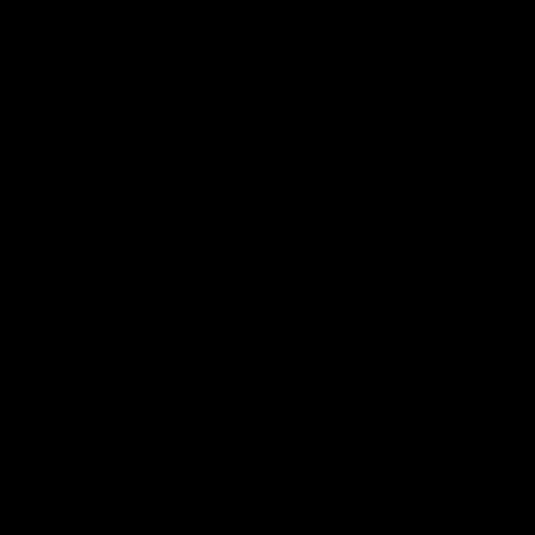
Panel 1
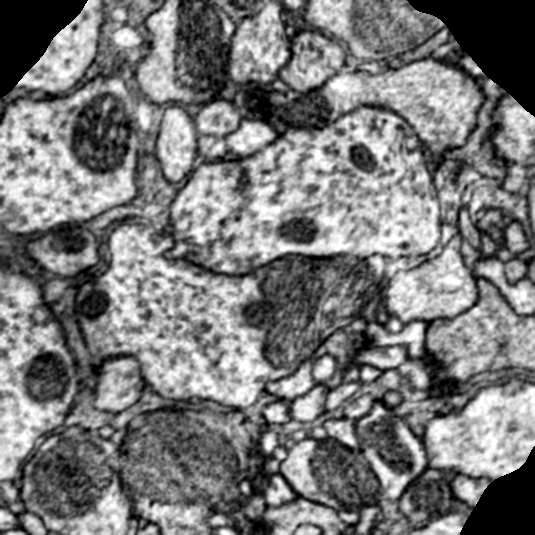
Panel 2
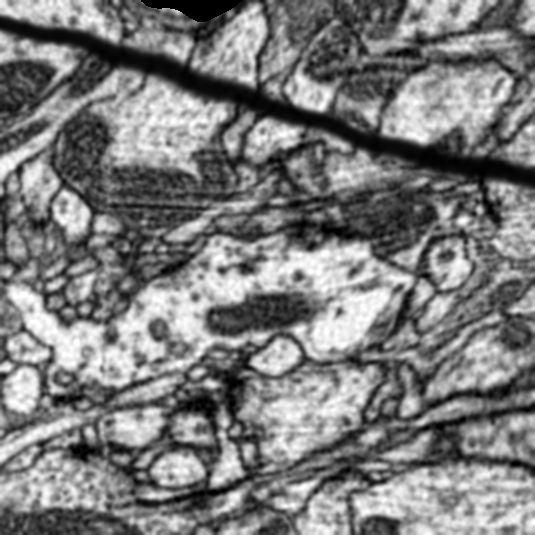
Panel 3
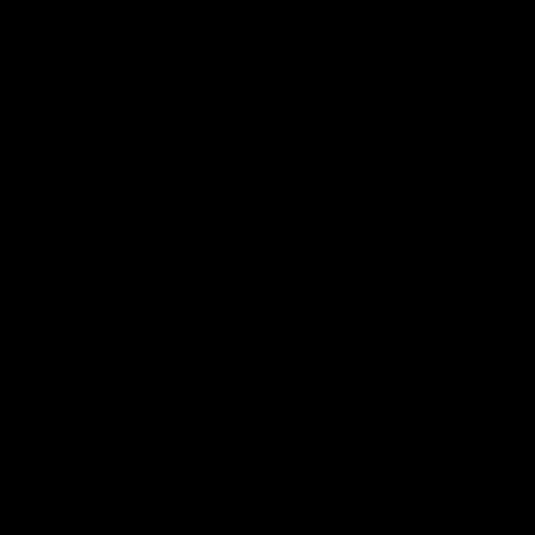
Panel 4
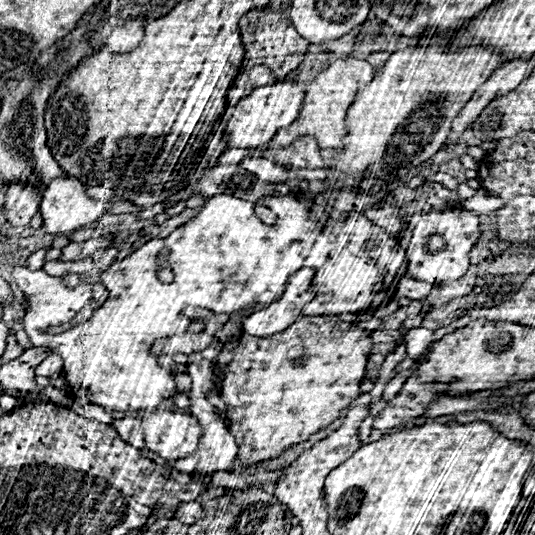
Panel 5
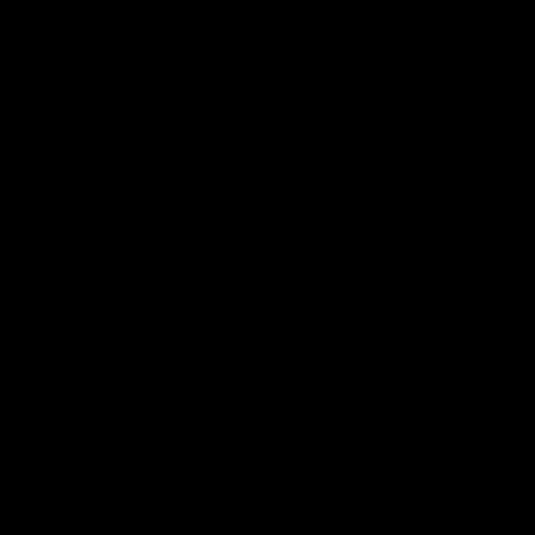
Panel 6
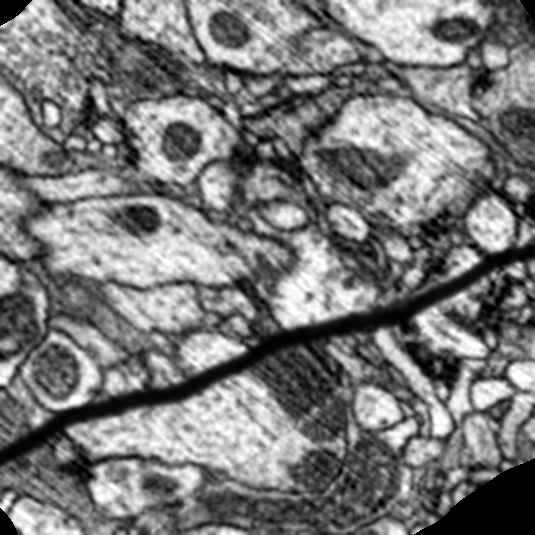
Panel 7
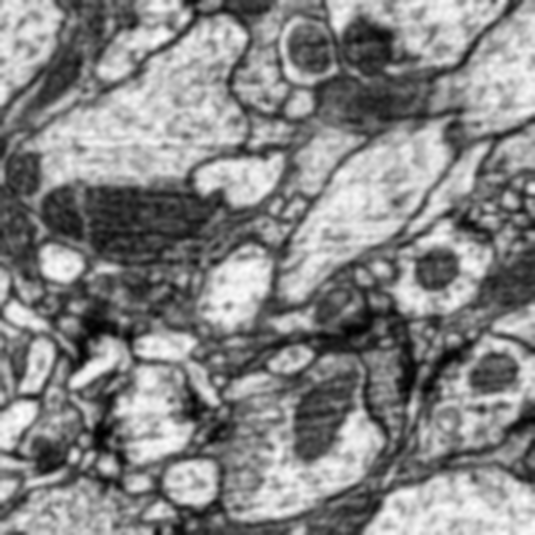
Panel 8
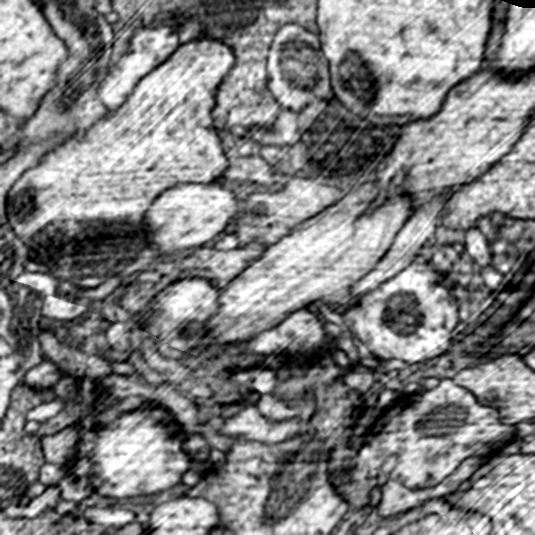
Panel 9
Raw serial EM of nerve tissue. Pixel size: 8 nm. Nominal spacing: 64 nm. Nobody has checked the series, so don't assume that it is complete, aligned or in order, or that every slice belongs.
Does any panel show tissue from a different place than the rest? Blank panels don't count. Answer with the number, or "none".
2

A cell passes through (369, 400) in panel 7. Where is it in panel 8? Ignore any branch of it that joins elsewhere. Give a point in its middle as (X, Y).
(58, 263)

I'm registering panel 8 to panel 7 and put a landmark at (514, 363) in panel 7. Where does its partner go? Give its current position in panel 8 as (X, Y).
(46, 406)

